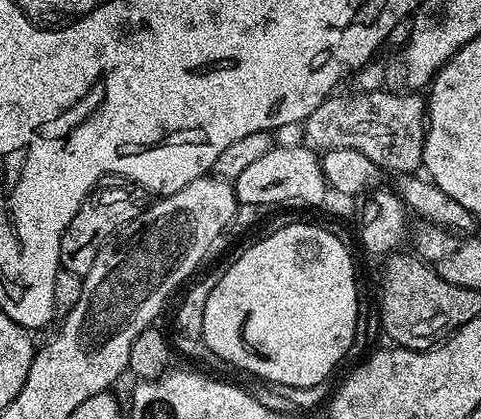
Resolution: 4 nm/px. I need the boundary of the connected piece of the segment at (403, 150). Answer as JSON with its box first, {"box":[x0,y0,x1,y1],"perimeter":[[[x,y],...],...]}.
{"box":[302,89,428,173],"perimeter":[[[387,89],[377,91],[360,91],[350,95],[331,94],[307,117],[302,124],[305,142],[319,152],[331,151],[334,147],[340,149],[356,149],[356,153],[364,153],[368,161],[372,161],[383,172],[398,171],[397,173],[414,173],[422,167],[422,141],[424,138],[424,112],[428,103],[421,94],[393,95]]]}

